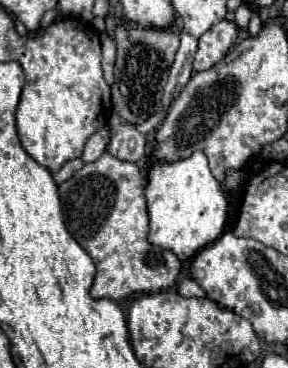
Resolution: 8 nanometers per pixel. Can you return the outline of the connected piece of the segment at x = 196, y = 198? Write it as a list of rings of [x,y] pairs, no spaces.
[[[194,152],[194,156],[174,164],[154,166],[148,172],[146,200],[150,216],[148,242],[176,254],[182,262],[194,258],[198,250],[218,240],[224,230],[228,200],[210,174],[208,160],[202,152]]]

